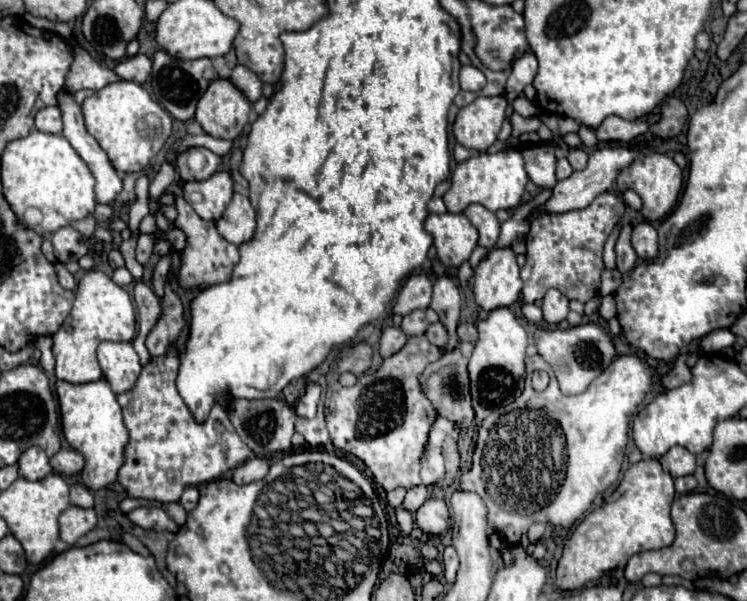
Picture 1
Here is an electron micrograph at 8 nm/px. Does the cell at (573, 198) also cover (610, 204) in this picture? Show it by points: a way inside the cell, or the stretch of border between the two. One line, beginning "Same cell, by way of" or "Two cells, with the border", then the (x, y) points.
Two cells, with the border (536, 216), (543, 215), (545, 212), (563, 213), (569, 212), (569, 210), (580, 210), (591, 204), (599, 194), (613, 191)

